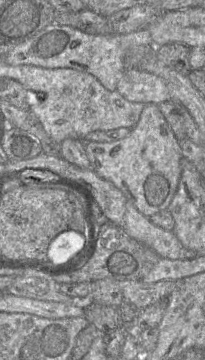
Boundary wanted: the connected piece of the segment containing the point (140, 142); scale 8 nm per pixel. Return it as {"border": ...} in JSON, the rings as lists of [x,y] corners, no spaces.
{"border":[[[145,104],[137,124],[126,137],[111,142],[85,142],[85,149],[91,169],[98,176],[112,182],[124,194],[128,202],[131,202],[140,213],[150,217],[168,208],[179,184],[182,153],[179,140],[176,138],[157,104]]]}

